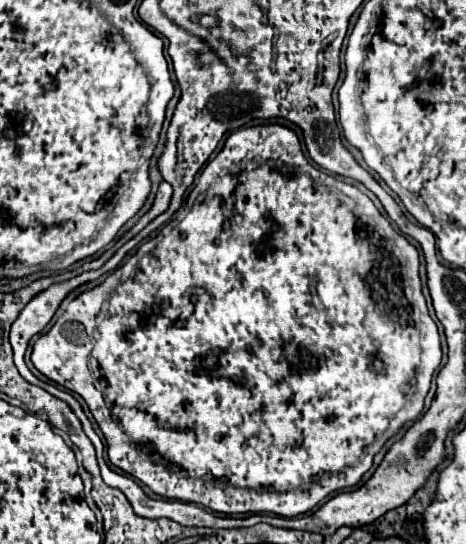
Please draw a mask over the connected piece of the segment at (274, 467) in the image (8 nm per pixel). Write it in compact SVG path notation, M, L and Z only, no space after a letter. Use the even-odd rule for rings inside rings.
M256 125L256 127L244 127L244 129L238 129L234 131L226 143L224 143L224 149L204 167L202 175L200 175L200 181L198 185L194 187L194 191L190 193L190 199L188 203L194 203L184 217L178 217L178 225L176 221L166 225L154 239L146 241L140 245L140 249L136 251L136 255L132 255L128 259L128 263L124 263L120 269L116 269L114 273L108 275L108 279L90 289L90 291L84 291L82 295L78 295L66 309L64 315L58 317L58 321L54 323L54 327L42 335L36 343L34 343L34 351L32 351L32 363L34 367L46 375L50 381L66 387L68 391L74 391L78 393L92 417L96 419L100 431L104 433L104 439L108 443L108 457L110 457L110 463L120 467L122 471L126 471L128 475L132 475L134 479L142 481L144 485L148 485L154 493L162 495L162 497L168 497L168 499L178 499L178 501L190 501L190 503L196 503L200 507L206 507L210 511L216 511L216 513L226 513L226 515L242 515L242 513L272 513L272 515L282 515L282 517L296 517L300 513L306 513L310 509L314 509L322 499L326 499L328 495L340 491L340 489L346 489L346 487L352 487L356 485L362 475L372 467L372 457L382 449L382 445L408 421L414 421L420 417L420 411L422 411L422 405L424 405L424 397L430 389L430 379L432 379L432 373L434 369L440 365L440 359L442 359L442 351L440 351L440 337L438 337L437 326L434 325L434 321L430 319L428 315L428 309L426 309L426 301L422 297L422 289L420 289L420 275L418 275L418 267L420 267L420 257L418 257L418 251L380 215L380 211L374 207L374 203L362 193L358 191L354 185L348 185L344 181L338 181L330 175L326 175L322 169L316 169L308 163L308 159L304 157L302 153L302 147L300 147L300 141L296 137L296 133L288 127L282 127L282 125ZM116 289L116 295L118 295L118 303L110 303L112 299L112 293Z

